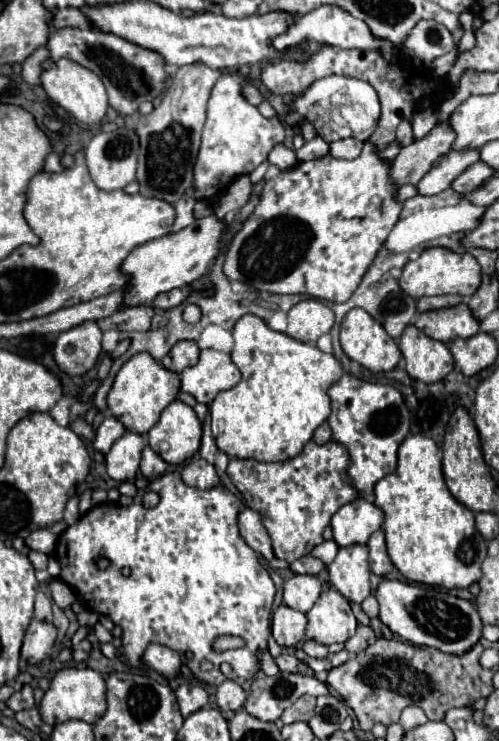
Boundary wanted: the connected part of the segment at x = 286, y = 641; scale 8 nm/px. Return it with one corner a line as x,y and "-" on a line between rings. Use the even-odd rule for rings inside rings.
278,606
272,616
272,636
282,648
296,648
304,638
306,614
292,610
288,606

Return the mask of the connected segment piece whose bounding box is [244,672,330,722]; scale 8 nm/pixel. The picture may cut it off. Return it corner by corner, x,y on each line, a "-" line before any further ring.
280,672
272,678
270,676
256,678
250,686
244,710
264,722
274,722
282,716
286,708
290,708
304,694
322,696
330,694
330,690
324,682
316,680
314,676
290,672

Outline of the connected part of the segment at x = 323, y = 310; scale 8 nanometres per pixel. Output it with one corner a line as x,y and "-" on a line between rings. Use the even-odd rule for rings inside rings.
302,300
288,312
286,334
300,342
316,342
334,326
334,312
320,300

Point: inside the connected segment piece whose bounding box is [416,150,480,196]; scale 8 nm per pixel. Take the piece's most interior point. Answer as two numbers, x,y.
445,169

